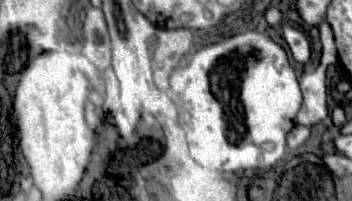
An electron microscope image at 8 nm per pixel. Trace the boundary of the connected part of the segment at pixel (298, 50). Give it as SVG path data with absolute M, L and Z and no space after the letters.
M283 26L283 38L287 40L293 58L297 62L303 62L305 64L309 60L309 56L311 56L311 46L309 46L307 36L301 30L293 28L293 26Z

